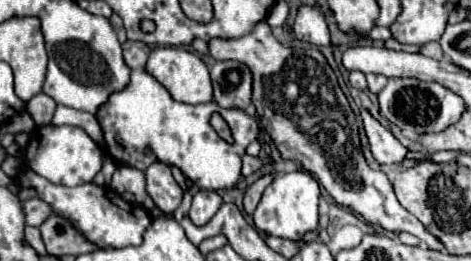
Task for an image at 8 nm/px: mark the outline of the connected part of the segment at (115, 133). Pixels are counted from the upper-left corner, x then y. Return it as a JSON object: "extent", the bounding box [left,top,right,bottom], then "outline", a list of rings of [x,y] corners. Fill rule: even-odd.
{"extent":[95,41,259,191],"outline":[[[125,41],[123,43],[123,57],[125,57],[125,65],[131,69],[131,79],[129,79],[125,89],[121,89],[117,93],[111,93],[107,103],[101,105],[101,109],[95,115],[99,125],[101,125],[101,131],[103,131],[103,149],[105,149],[105,153],[115,163],[119,163],[119,165],[129,165],[129,167],[137,167],[137,169],[145,171],[149,167],[149,155],[145,153],[145,149],[149,147],[155,161],[161,161],[161,163],[165,163],[169,167],[179,167],[183,171],[183,175],[193,185],[197,185],[199,189],[213,189],[213,191],[217,191],[217,189],[231,189],[231,187],[235,187],[235,183],[241,177],[241,157],[245,155],[247,145],[257,139],[257,133],[259,133],[257,121],[253,117],[249,117],[241,109],[221,109],[215,101],[201,103],[201,105],[187,105],[187,103],[175,101],[167,93],[167,89],[155,77],[151,77],[145,71],[147,53],[149,53],[149,47],[143,45],[143,43],[133,43],[133,41]],[[213,113],[219,113],[227,121],[235,141],[227,143],[227,141],[223,141],[215,133],[215,129],[209,123]]]}

